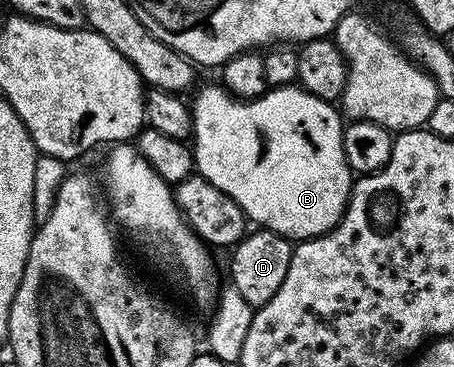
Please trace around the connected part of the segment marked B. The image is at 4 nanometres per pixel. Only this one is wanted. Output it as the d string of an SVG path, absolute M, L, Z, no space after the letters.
M216 85L206 86L190 105L195 172L214 183L218 191L226 191L242 207L249 222L261 229L269 229L296 243L329 233L342 219L354 180L342 147L345 122L341 110L333 102L318 99L296 85L269 88L263 97L252 101L239 100Z

